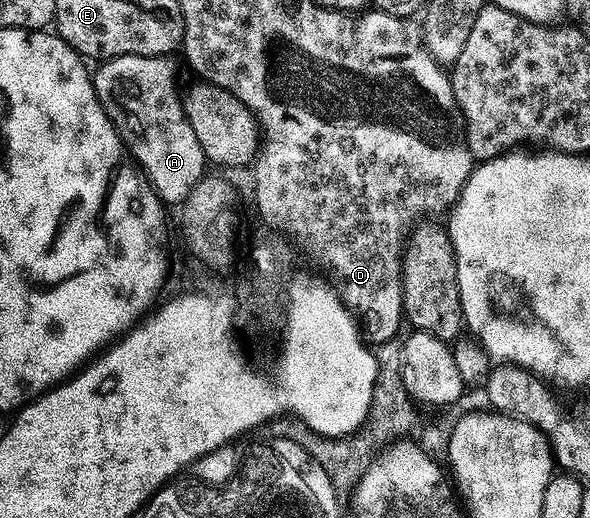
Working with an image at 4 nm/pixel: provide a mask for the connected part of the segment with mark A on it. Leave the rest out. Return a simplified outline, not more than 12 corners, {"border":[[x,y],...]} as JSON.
{"border":[[126,53],[95,94],[165,203],[204,178],[172,58]]}

